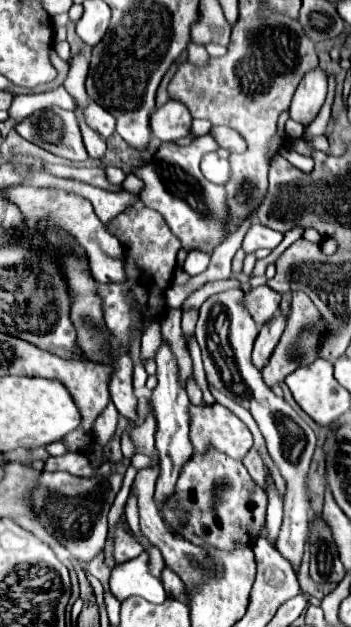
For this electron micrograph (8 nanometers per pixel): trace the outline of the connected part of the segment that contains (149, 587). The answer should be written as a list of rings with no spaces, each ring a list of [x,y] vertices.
[[[143,552],[135,560],[127,564],[117,564],[111,572],[111,594],[121,602],[129,596],[141,596],[147,602],[163,604],[167,600],[167,592],[157,576],[149,570],[149,554]]]

